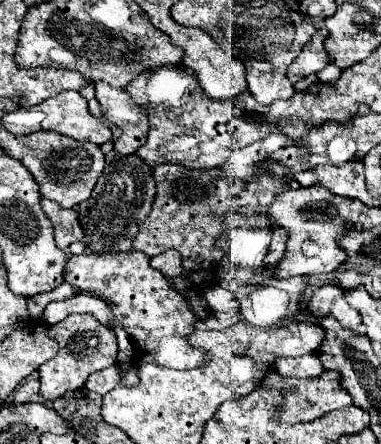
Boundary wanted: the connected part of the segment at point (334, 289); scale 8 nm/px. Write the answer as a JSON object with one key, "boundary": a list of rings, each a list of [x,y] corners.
{"boundary":[[[326,285],[315,291],[309,302],[309,313],[315,318],[332,314],[342,326],[350,330],[358,330],[362,324],[360,314],[346,304],[344,290],[335,285]]]}

